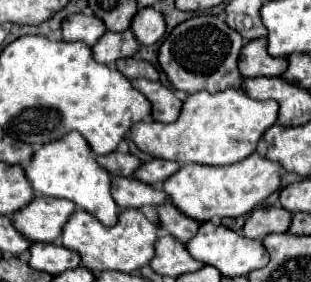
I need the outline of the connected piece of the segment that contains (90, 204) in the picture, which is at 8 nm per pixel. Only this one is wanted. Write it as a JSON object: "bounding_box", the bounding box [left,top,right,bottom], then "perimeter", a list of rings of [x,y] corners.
{"bounding_box":[24,131,118,225],"perimeter":[[[72,131],[66,133],[62,139],[42,145],[30,159],[30,163],[24,167],[24,173],[36,193],[68,199],[74,205],[82,207],[90,215],[94,215],[102,225],[116,225],[118,207],[112,201],[110,195],[110,175],[106,169],[102,169],[88,149],[88,143],[80,133]]]}

